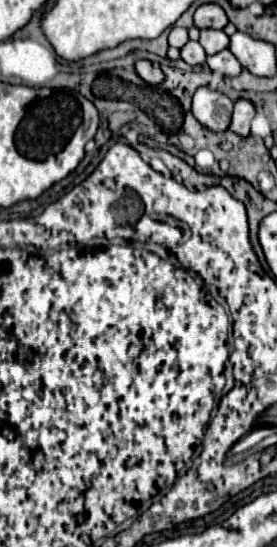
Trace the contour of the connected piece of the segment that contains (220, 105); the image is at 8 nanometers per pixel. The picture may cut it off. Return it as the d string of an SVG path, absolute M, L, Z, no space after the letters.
M198 88L192 100L194 118L212 132L224 132L230 126L232 118L232 100L222 92L210 88Z

